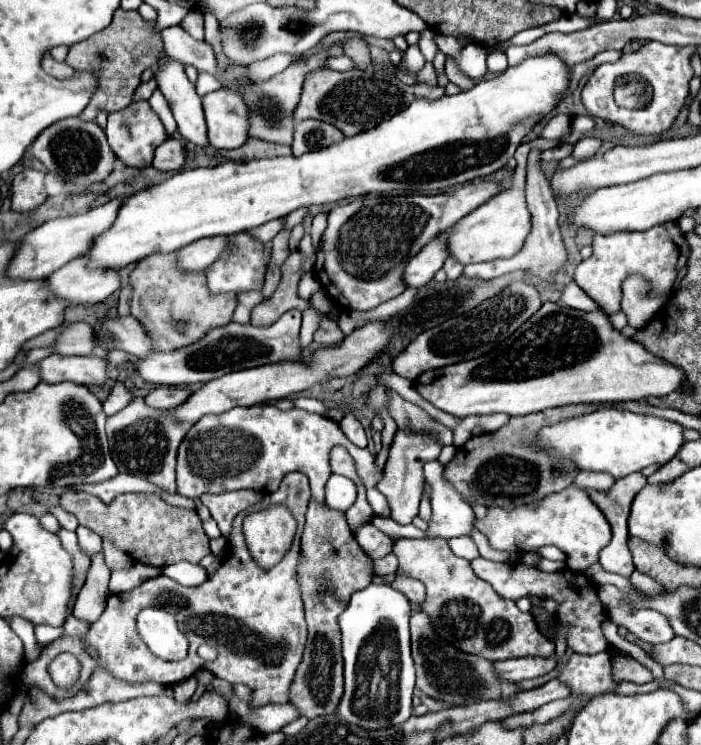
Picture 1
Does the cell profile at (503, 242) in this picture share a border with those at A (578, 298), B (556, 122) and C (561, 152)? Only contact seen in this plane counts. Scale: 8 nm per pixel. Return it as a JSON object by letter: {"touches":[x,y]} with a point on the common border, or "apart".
{"A":"apart","B":{"touches":[545,139]},"C":{"touches":[549,147]}}

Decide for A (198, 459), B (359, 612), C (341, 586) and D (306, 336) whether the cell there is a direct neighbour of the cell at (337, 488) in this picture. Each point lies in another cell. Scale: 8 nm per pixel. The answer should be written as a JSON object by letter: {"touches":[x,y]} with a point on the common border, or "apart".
{"A":{"touches":[324,487]},"B":"apart","C":{"touches":[329,506]},"D":"apart"}

